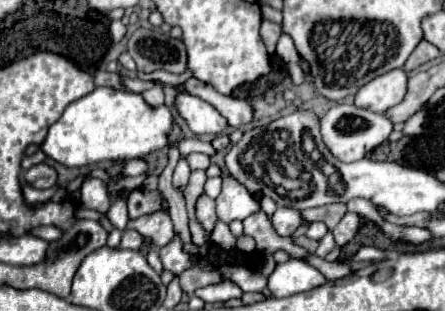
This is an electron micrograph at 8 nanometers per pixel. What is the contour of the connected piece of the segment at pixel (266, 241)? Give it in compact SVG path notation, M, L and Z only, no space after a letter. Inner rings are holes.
M265 211L253 213L243 221L243 233L253 237L257 241L257 251L267 255L267 253L275 253L277 249L285 249L287 253L291 253L293 259L303 259L307 255L305 249L297 247L291 243L289 237L279 237L271 225L271 221L267 219Z

